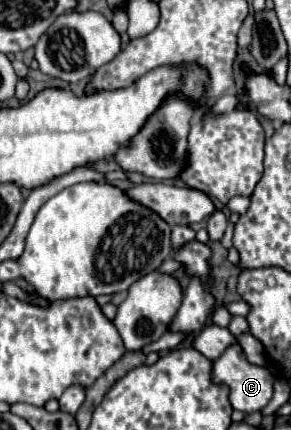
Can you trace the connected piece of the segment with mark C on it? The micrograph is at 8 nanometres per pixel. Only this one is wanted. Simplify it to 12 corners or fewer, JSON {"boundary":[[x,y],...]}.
{"boundary":[[240,345],[214,361],[230,403],[256,413],[272,399],[274,373]]}

